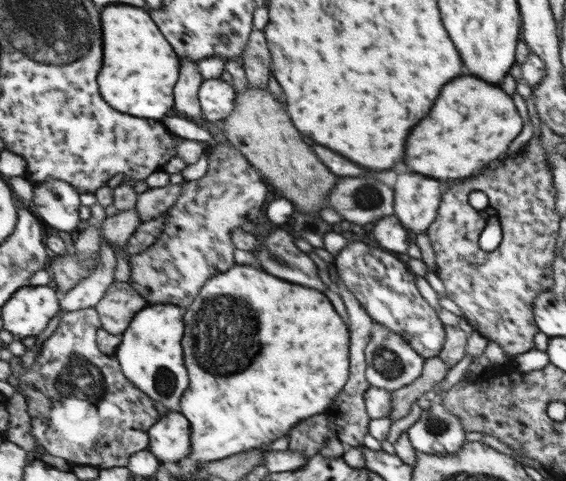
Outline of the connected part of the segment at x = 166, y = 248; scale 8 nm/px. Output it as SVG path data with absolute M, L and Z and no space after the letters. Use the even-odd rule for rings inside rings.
M212 142L211 151L208 154L208 167L205 175L201 176L197 180L183 181L181 185L182 193L180 194L179 200L173 205L173 208L170 208L167 212L168 220L166 220L165 231L159 234L157 241L153 247L145 250L143 254L131 256L130 264L130 283L146 298L146 301L151 301L151 303L162 303L162 304L175 304L179 307L189 308L189 304L194 304L197 299L198 293L201 291L203 283L206 282L210 276L219 275L220 273L226 272L233 265L233 246L234 242L232 240L232 233L239 226L247 224L247 222L253 222L255 216L259 214L263 202L265 202L265 182L263 182L261 173L256 171L249 162L246 161L246 158L233 147L229 147L229 144L225 143L214 143Z

